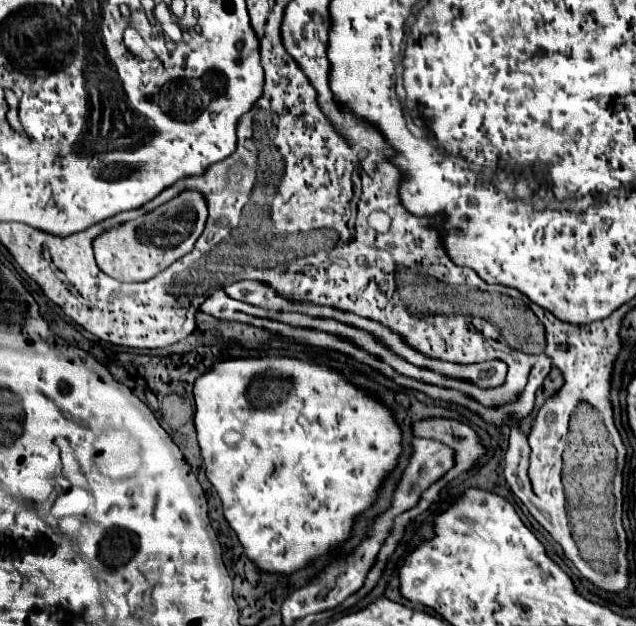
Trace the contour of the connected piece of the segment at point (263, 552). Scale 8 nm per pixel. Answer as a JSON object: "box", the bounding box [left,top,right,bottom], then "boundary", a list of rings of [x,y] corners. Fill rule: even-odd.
{"box":[195,357,401,573],"boundary":[[[291,357],[229,359],[229,361],[215,363],[211,371],[203,373],[195,381],[195,427],[199,435],[203,463],[207,467],[207,477],[217,489],[221,501],[225,503],[225,519],[237,531],[239,541],[245,547],[246,556],[251,561],[255,561],[263,571],[275,571],[275,573],[293,573],[305,567],[311,559],[329,553],[333,545],[343,543],[349,537],[349,531],[353,527],[353,517],[359,511],[365,511],[373,503],[381,481],[395,467],[397,457],[401,453],[401,429],[397,427],[391,411],[385,405],[375,401],[369,393],[347,383],[347,379],[339,375],[335,369],[325,367],[321,363],[299,361]],[[227,431],[241,433],[241,441],[237,445],[227,445],[223,441],[223,433]]]}

